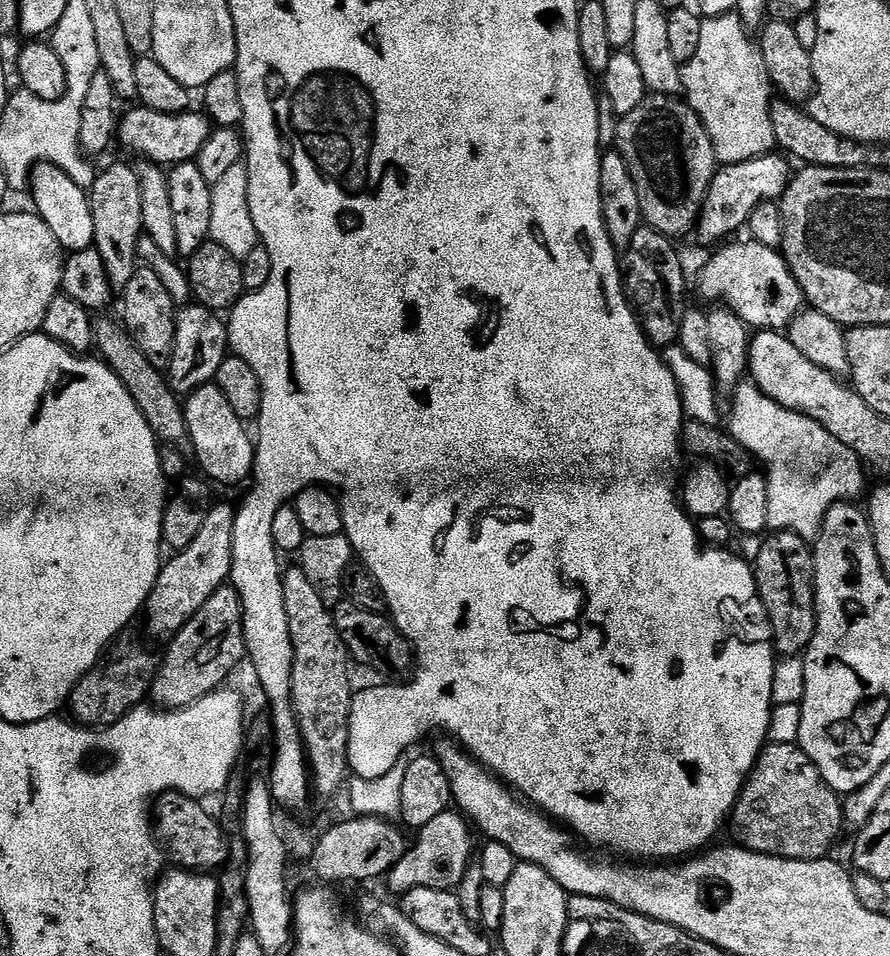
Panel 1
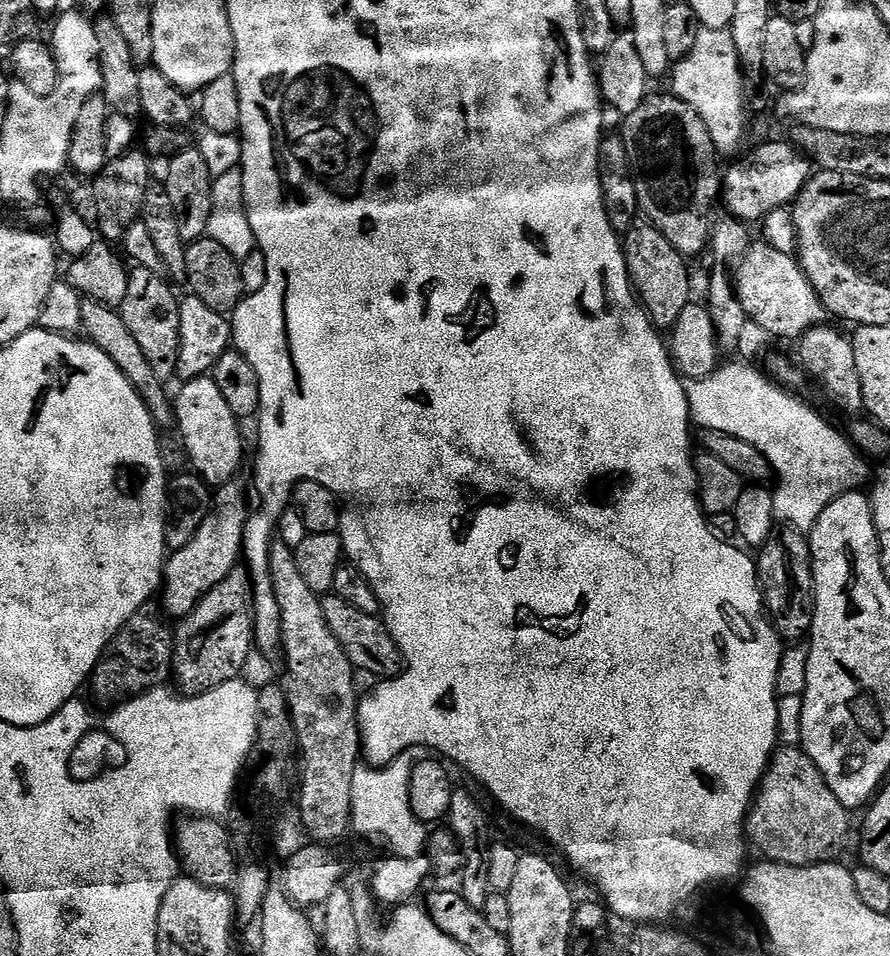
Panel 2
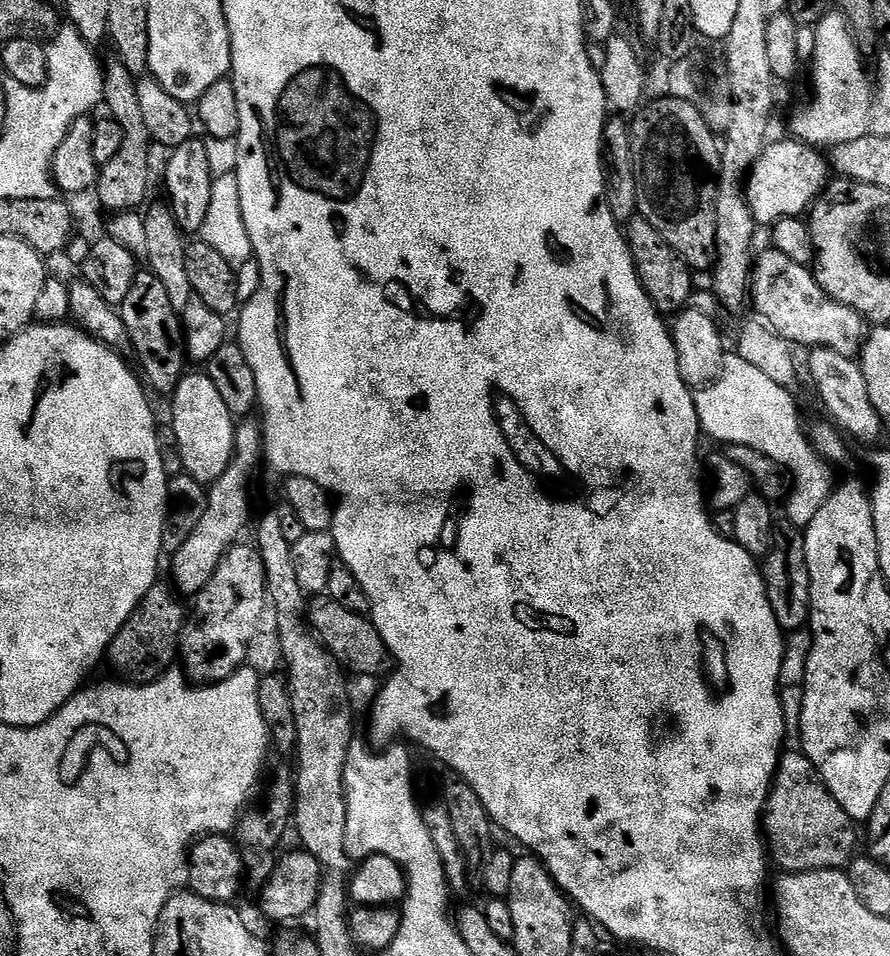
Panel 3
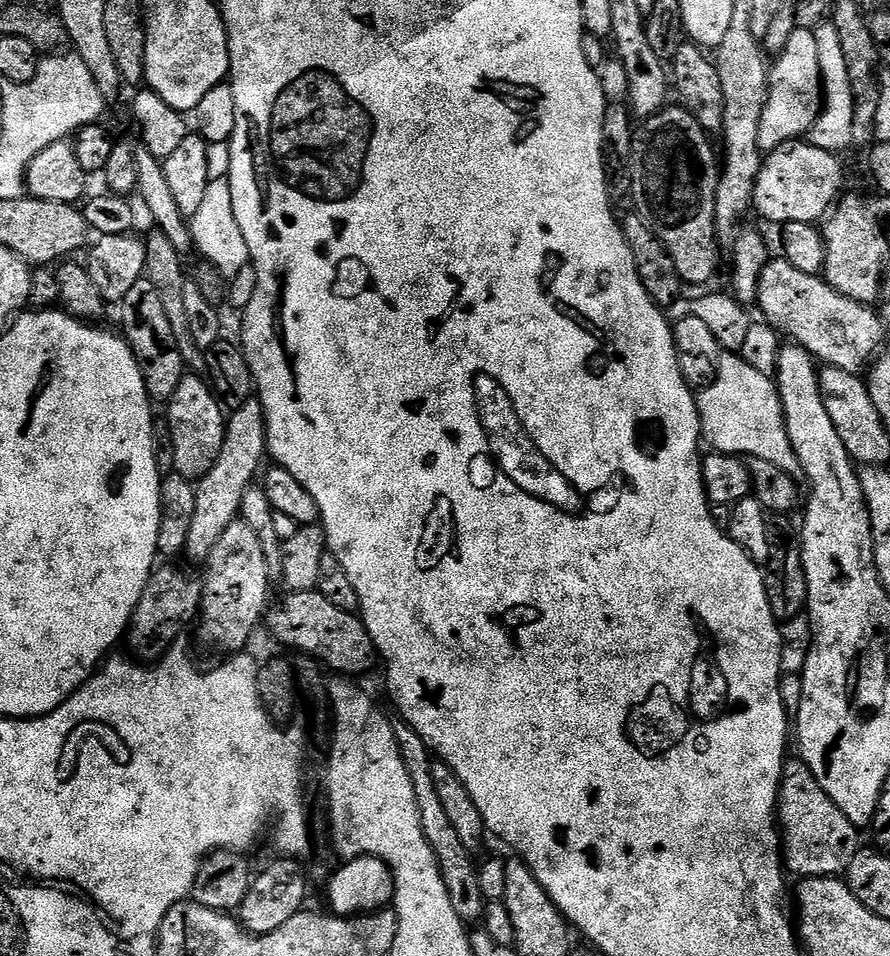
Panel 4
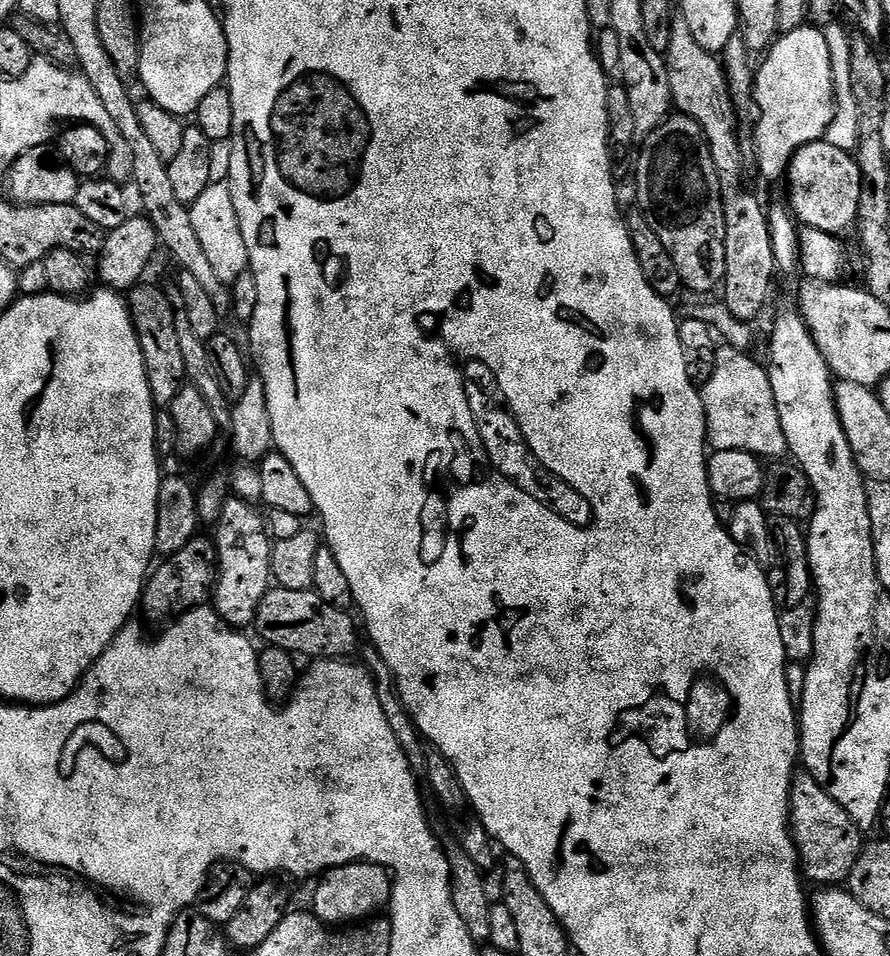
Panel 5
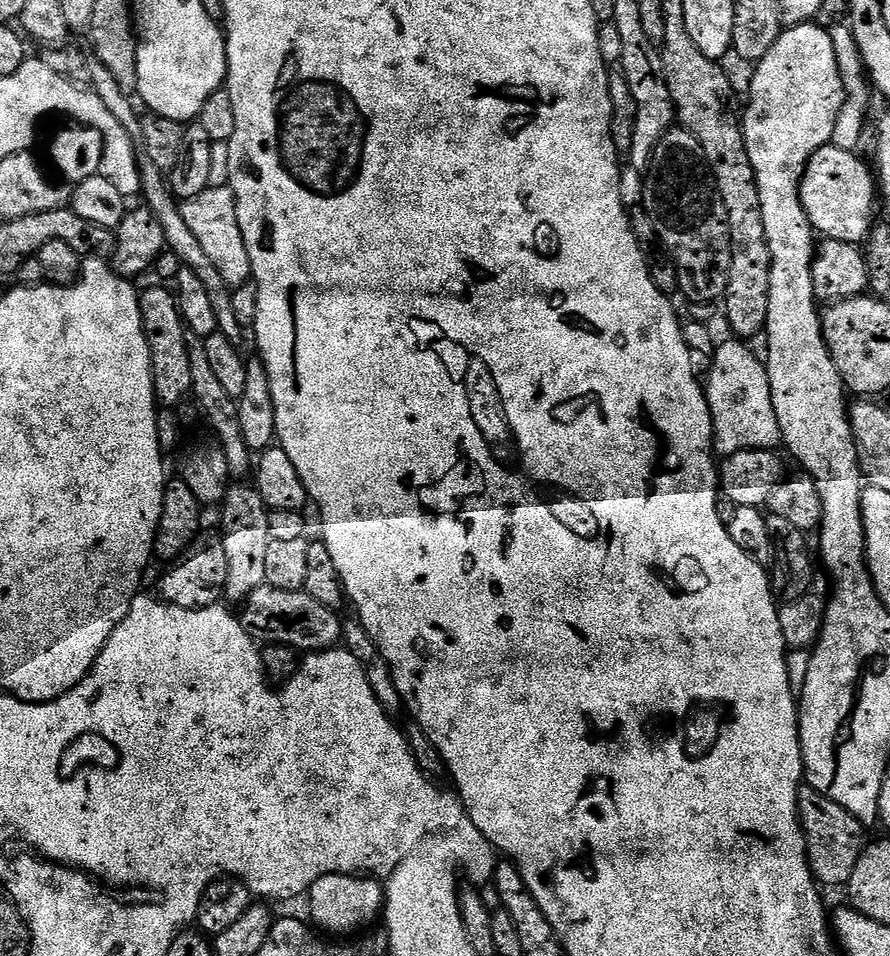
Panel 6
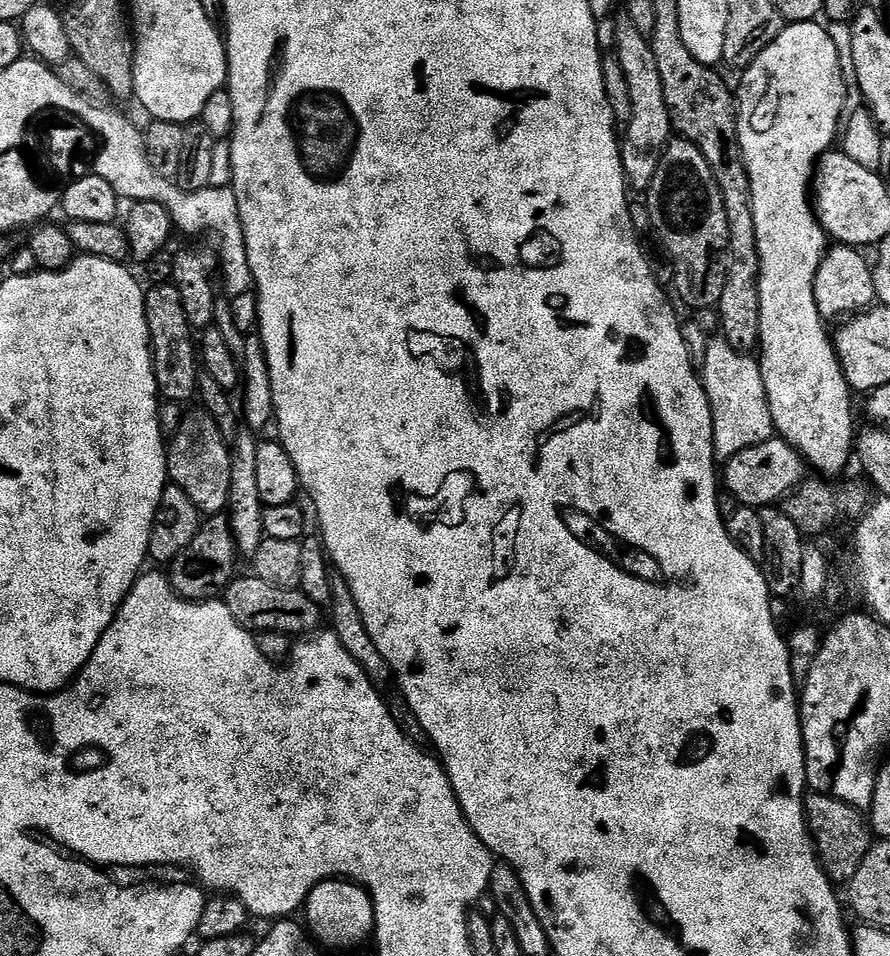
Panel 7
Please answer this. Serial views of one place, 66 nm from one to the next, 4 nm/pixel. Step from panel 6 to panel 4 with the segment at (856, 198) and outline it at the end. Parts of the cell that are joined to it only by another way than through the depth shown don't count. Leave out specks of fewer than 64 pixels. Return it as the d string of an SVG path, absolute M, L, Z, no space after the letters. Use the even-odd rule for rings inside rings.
M792 142L769 151L754 190L752 203L755 211L760 211L776 226L792 222L815 225L823 221L845 191L840 158L837 153L827 152L807 142Z

